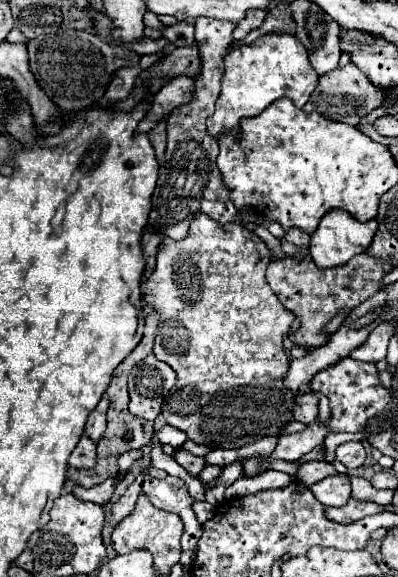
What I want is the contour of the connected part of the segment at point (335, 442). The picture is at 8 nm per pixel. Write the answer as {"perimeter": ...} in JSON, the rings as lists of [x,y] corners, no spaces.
{"perimeter":[[[364,429],[356,433],[329,433],[324,440],[324,446],[326,447],[325,460],[332,463],[336,458],[336,447],[348,441],[361,441],[364,435],[366,435],[366,431],[364,431]]]}

